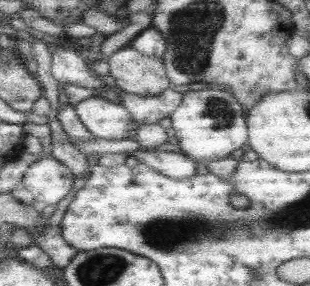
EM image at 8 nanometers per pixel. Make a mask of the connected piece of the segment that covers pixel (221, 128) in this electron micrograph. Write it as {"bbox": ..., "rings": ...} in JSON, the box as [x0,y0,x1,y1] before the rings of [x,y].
{"bbox":[170,87,248,166],"rings":[[[207,87],[184,93],[180,106],[170,115],[170,121],[182,154],[201,166],[202,161],[230,157],[232,151],[246,145],[248,134],[245,115],[244,109],[230,92]]]}

